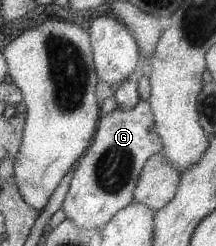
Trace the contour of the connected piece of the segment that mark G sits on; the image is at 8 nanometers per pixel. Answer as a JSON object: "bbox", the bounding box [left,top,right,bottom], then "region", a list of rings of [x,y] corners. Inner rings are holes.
{"bbox":[60,99,162,229],"region":[[[141,99],[127,110],[115,107],[98,118],[90,143],[72,174],[60,209],[79,228],[101,229],[113,214],[133,202],[133,189],[143,163],[161,149],[162,144],[154,129],[153,115],[146,100]]]}

